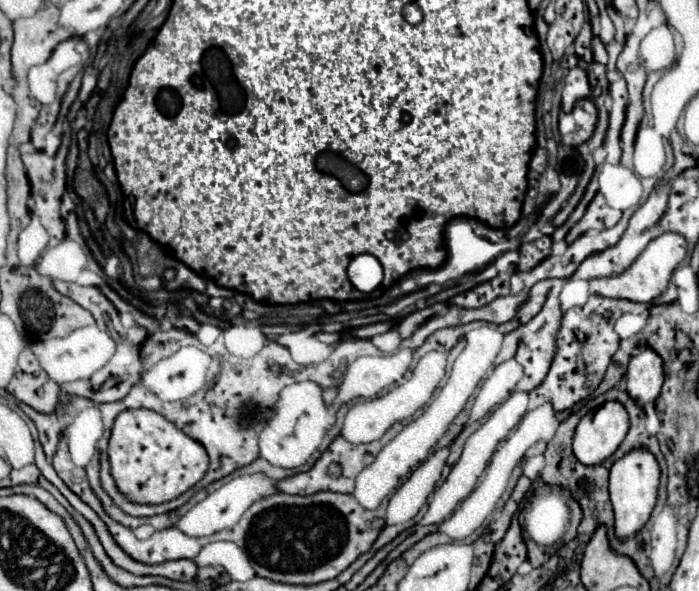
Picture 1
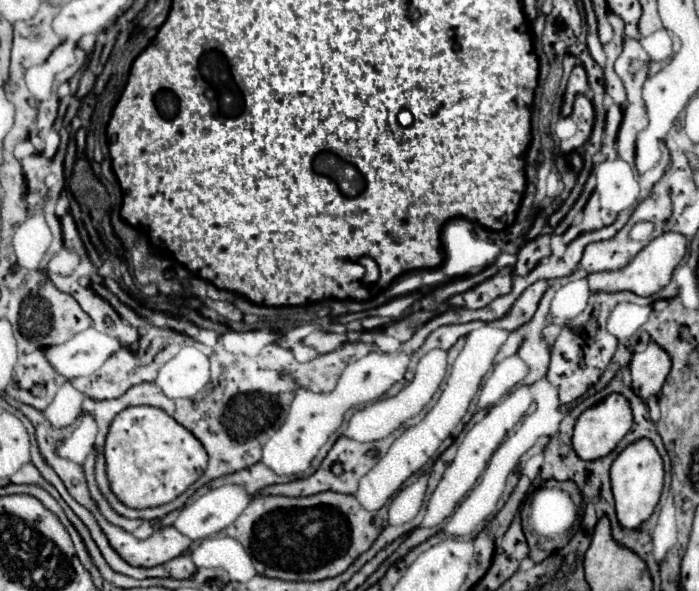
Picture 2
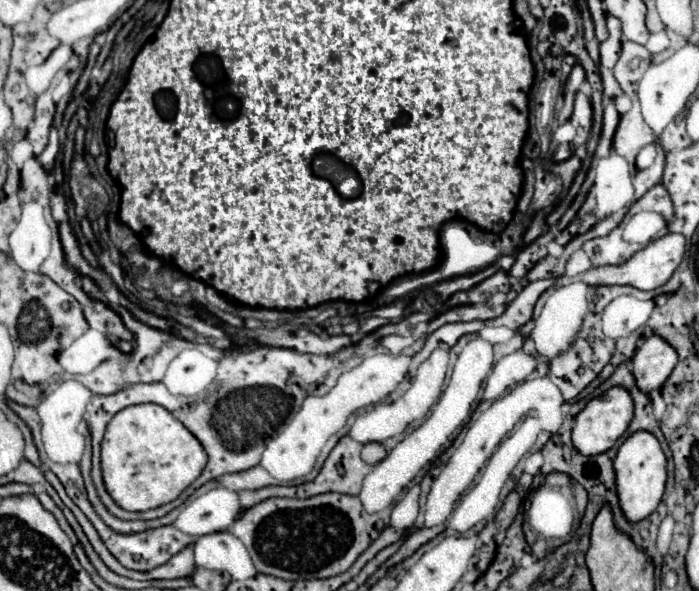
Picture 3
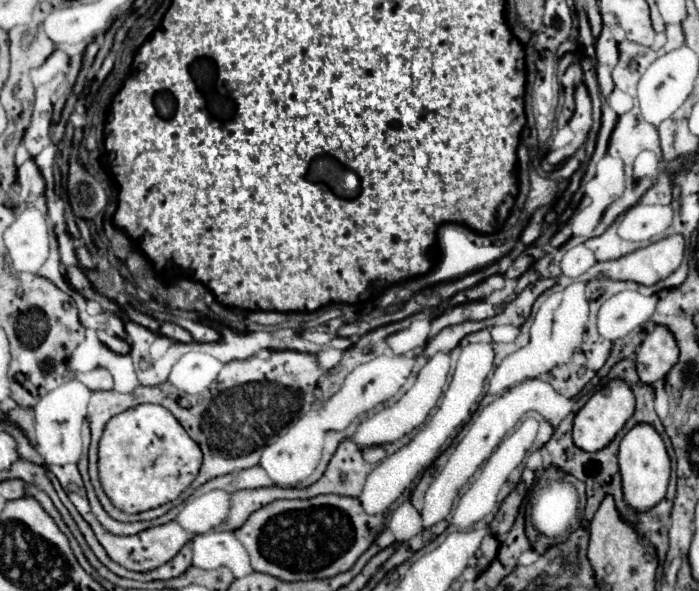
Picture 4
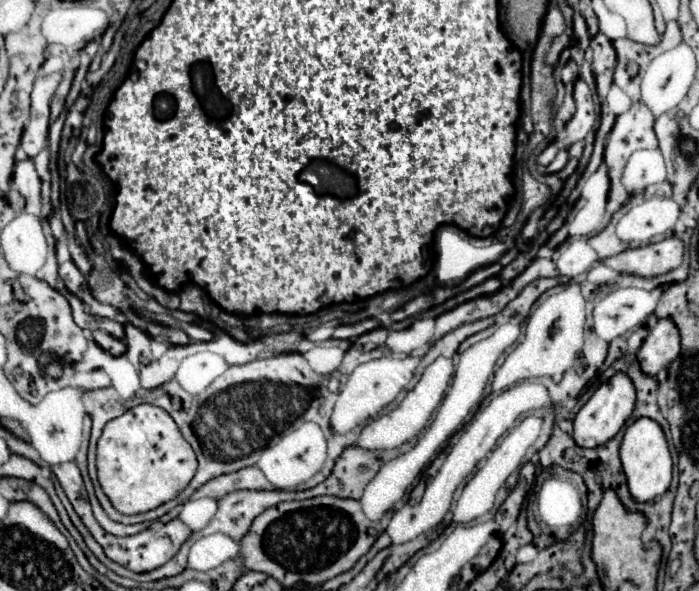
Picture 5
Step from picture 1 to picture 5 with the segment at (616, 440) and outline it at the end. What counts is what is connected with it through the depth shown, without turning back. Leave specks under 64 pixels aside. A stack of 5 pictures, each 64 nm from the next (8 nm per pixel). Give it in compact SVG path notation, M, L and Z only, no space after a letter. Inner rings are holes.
M612 376L606 384L602 384L592 394L592 398L576 414L574 442L582 448L596 448L596 446L606 444L624 426L624 422L634 410L634 402L636 402L636 390L632 388L632 380L628 380L628 376Z

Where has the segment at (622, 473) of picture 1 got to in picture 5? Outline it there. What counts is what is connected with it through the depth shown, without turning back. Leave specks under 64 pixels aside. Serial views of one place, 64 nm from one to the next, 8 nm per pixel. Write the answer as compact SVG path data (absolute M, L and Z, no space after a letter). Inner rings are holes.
M636 420L632 426L626 428L620 446L620 460L626 474L630 496L636 502L652 502L668 490L672 480L672 456L666 444L666 436L654 420Z

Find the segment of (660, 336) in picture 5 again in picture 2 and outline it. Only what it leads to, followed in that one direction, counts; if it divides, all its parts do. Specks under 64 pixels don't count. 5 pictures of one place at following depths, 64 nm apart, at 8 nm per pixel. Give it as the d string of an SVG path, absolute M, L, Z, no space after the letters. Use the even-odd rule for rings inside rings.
M648 344L646 350L638 352L630 360L630 374L632 374L632 390L642 398L648 400L656 396L670 372L668 354L658 344Z

